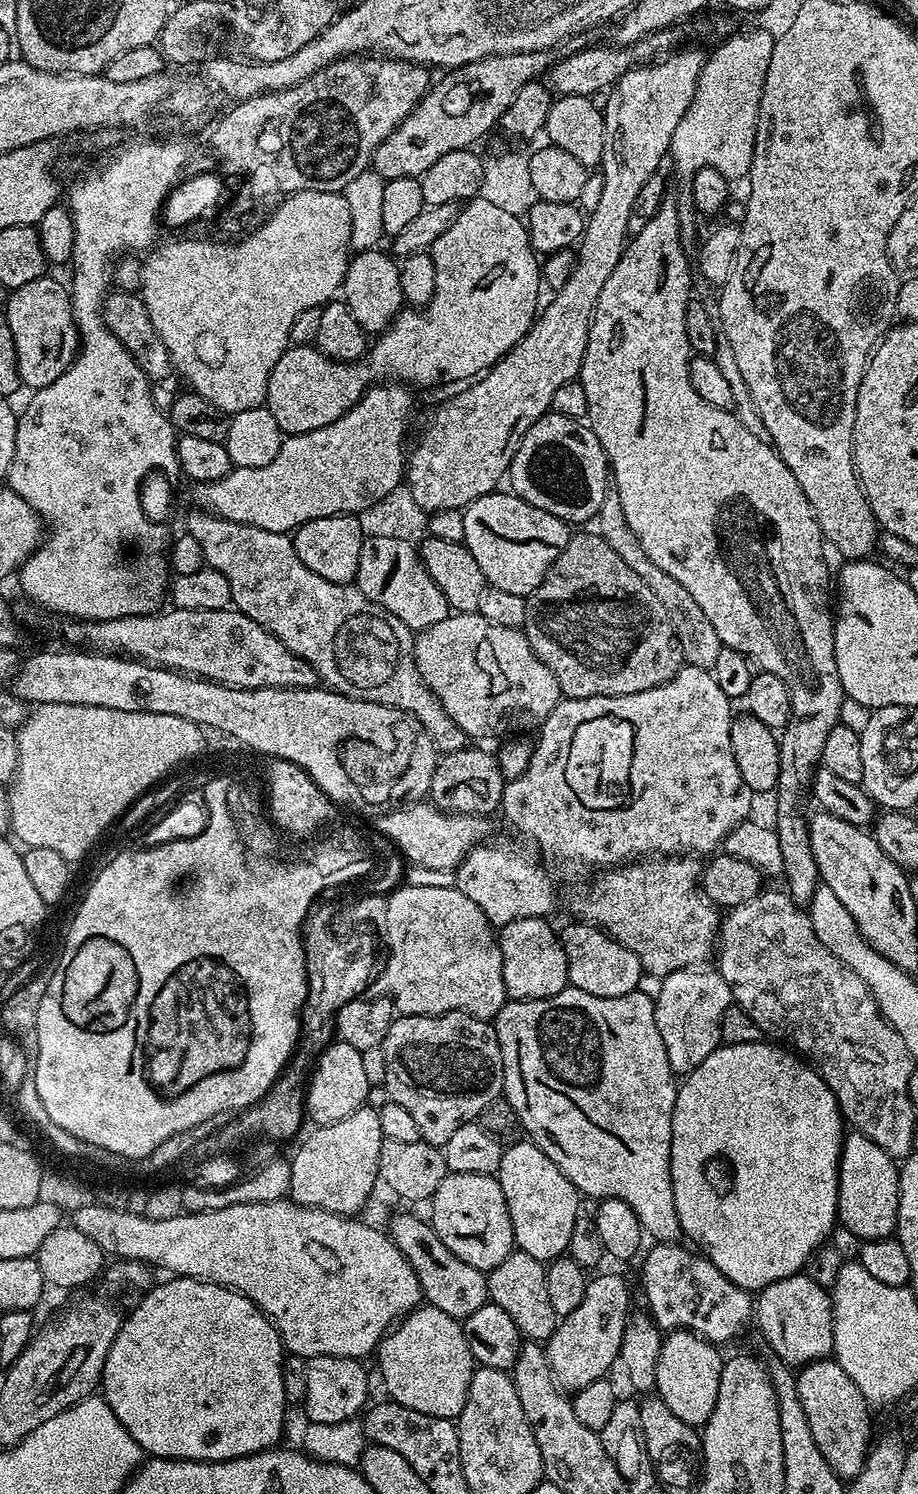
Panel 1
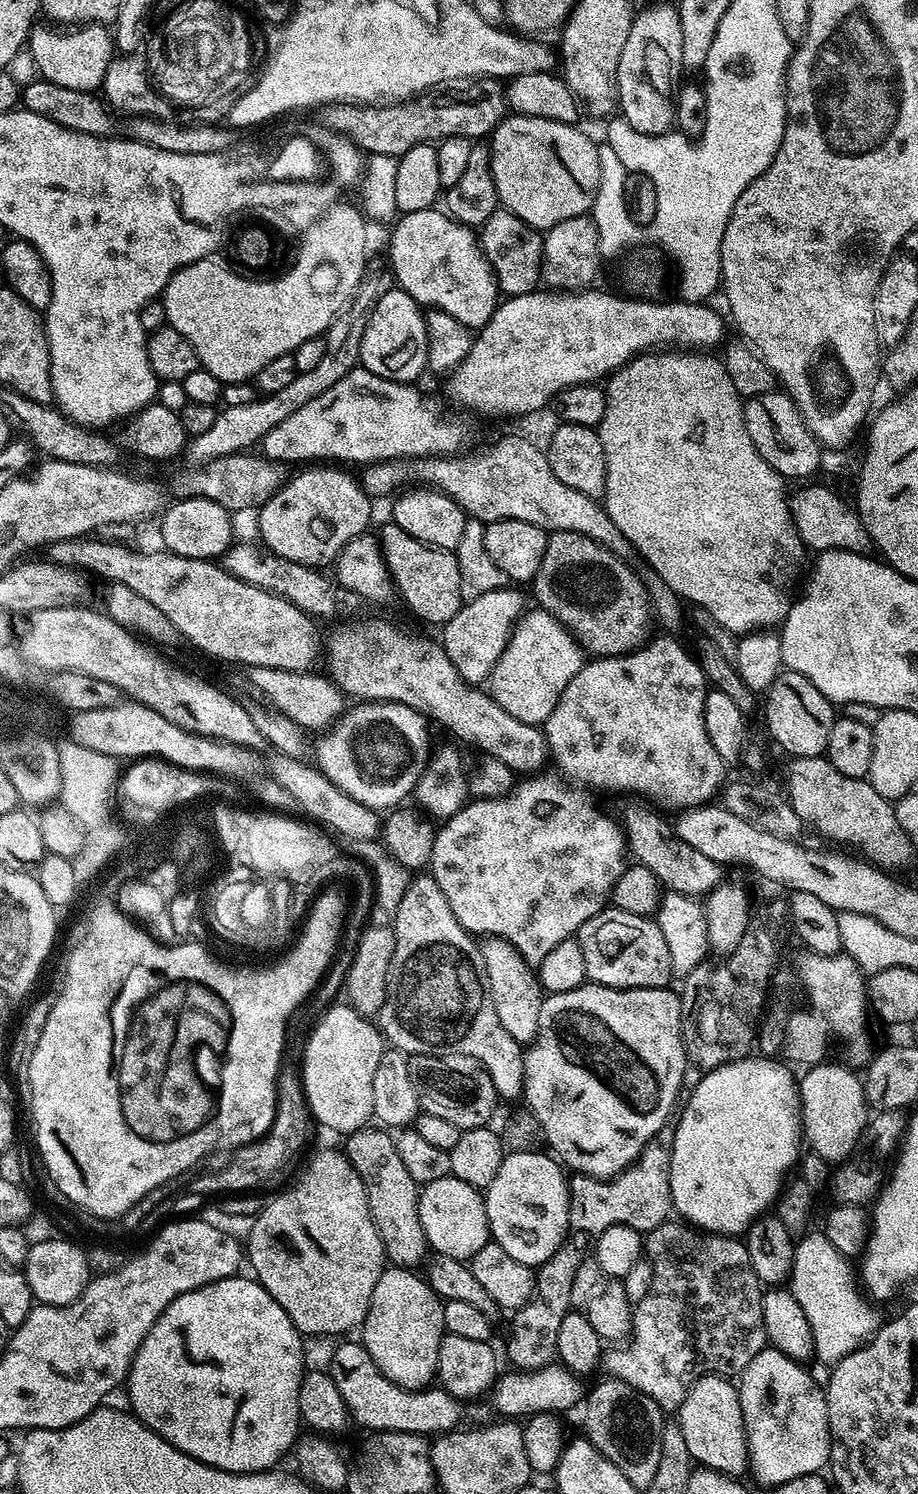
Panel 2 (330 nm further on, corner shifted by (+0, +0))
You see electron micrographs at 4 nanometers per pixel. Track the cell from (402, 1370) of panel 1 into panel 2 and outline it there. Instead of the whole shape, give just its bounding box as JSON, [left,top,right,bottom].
[362,1266,446,1388]

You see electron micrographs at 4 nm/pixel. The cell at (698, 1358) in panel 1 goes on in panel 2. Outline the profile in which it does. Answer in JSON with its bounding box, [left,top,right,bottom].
[678,1376,749,1478]

